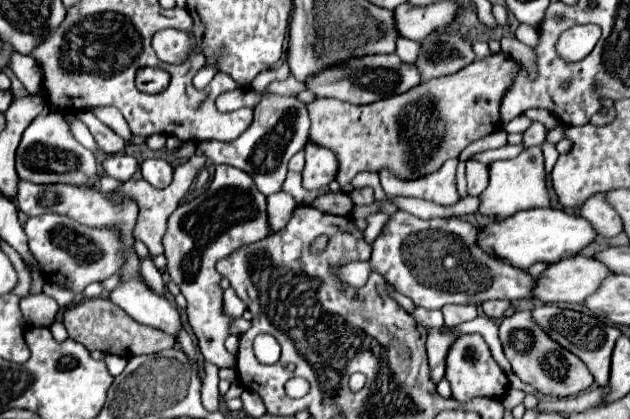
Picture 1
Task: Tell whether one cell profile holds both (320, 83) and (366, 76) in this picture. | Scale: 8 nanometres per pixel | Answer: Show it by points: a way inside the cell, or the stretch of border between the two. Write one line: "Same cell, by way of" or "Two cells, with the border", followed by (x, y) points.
Same cell, by way of (351, 75)

